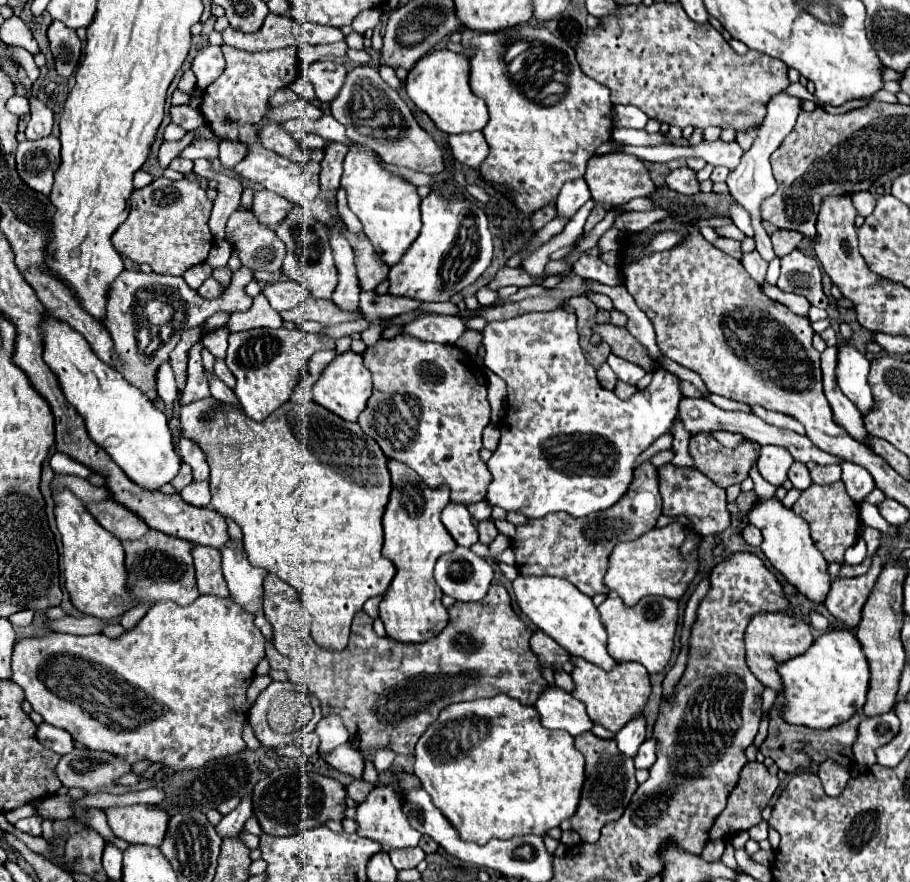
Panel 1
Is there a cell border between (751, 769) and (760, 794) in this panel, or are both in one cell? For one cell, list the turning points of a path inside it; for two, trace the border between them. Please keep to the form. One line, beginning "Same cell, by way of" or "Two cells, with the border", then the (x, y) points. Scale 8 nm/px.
Same cell, by way of (760, 781)

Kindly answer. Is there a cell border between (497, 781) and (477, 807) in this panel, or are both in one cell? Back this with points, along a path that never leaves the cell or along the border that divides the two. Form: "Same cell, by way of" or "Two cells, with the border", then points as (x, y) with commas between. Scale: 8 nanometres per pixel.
Same cell, by way of (485, 793)

